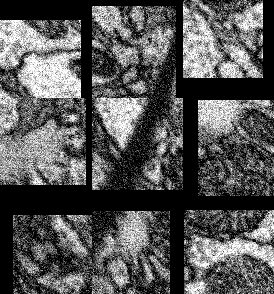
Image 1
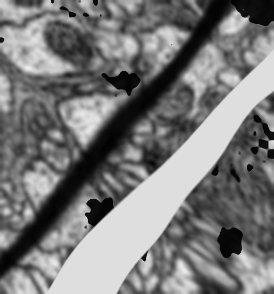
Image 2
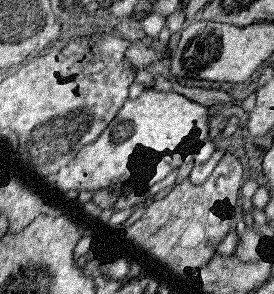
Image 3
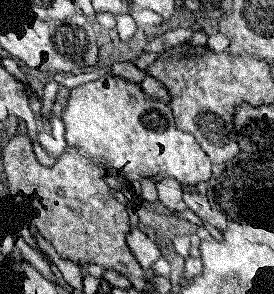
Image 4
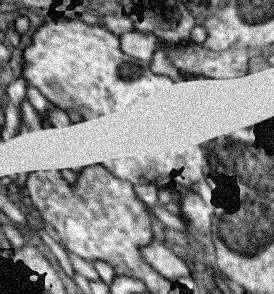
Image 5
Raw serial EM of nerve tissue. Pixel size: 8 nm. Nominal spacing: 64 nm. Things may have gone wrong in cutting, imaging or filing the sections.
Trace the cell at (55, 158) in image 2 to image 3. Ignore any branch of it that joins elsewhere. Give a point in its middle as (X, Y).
(201, 173)

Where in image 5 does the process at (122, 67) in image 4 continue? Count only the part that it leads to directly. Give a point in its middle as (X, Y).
(117, 25)

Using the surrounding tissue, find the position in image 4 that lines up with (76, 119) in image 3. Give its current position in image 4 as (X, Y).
(201, 113)

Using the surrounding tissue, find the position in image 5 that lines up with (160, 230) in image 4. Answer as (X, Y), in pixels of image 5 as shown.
(184, 247)

